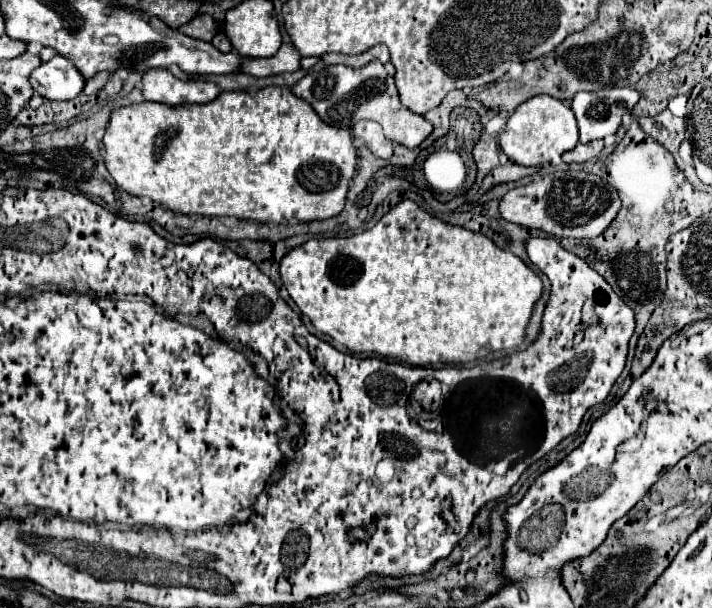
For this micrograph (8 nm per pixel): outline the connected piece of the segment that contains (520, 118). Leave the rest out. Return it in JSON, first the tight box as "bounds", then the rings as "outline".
{"bounds":[499,95,579,167],"outline":[[[539,95],[519,105],[519,109],[515,109],[515,113],[509,117],[507,131],[499,135],[501,151],[513,163],[519,163],[525,167],[545,165],[553,157],[559,157],[565,151],[575,149],[577,143],[579,143],[579,133],[577,133],[577,121],[573,111],[563,101],[551,95]]]}

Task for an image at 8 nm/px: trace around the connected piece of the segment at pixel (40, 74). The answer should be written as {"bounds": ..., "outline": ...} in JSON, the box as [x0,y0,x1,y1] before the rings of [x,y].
{"bounds":[29,55,85,101],"outline":[[[55,55],[29,75],[29,83],[45,99],[69,101],[81,93],[85,79],[69,59]]]}

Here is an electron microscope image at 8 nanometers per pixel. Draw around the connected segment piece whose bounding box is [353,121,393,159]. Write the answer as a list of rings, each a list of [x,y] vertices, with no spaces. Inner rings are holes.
[[[359,121],[353,127],[355,137],[365,139],[371,153],[375,153],[381,159],[389,159],[393,155],[393,143],[383,135],[383,129],[375,121]]]

